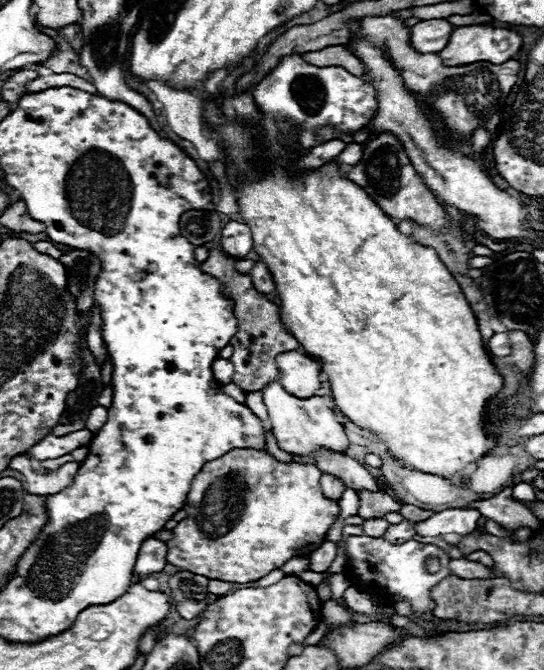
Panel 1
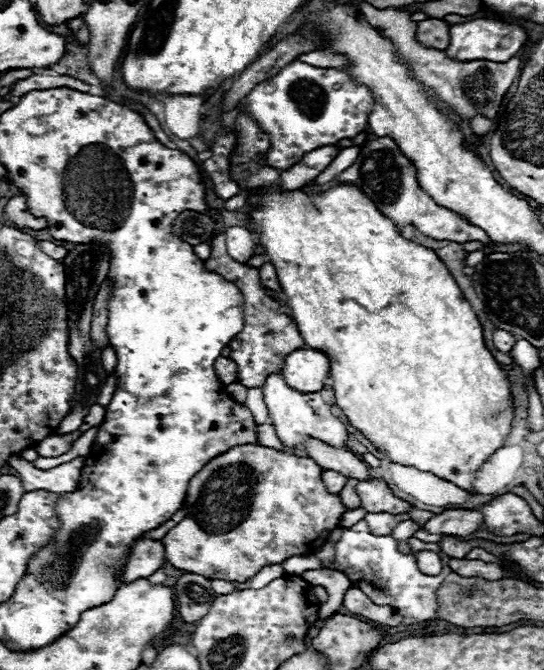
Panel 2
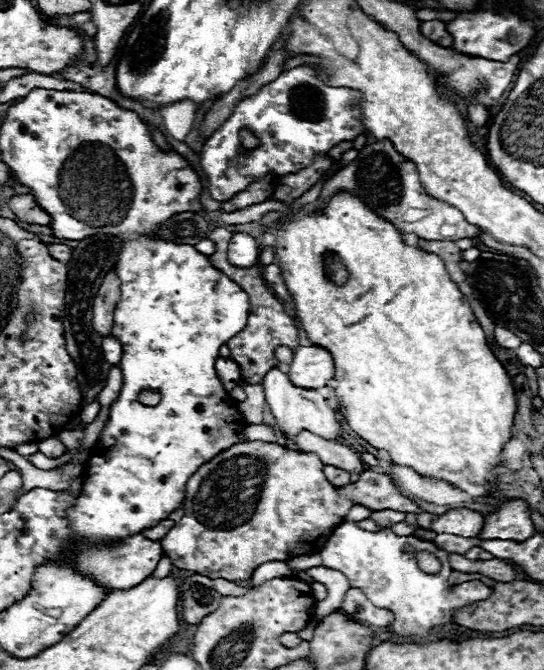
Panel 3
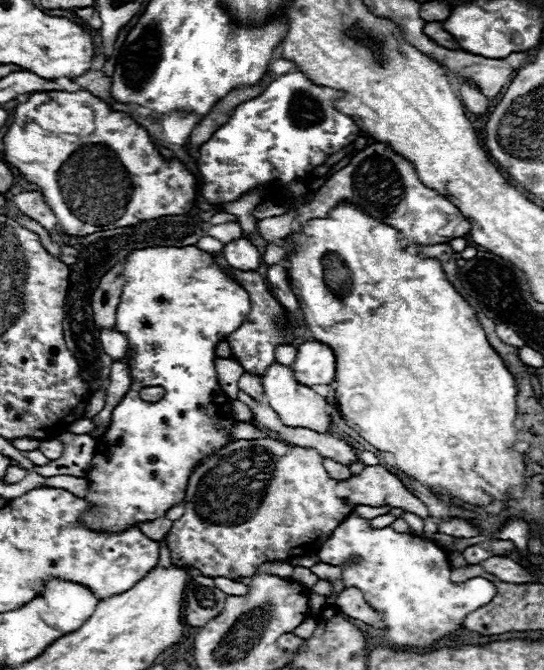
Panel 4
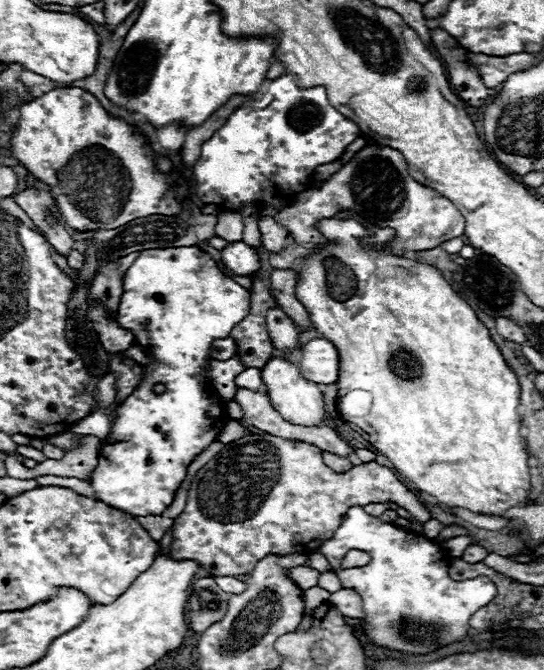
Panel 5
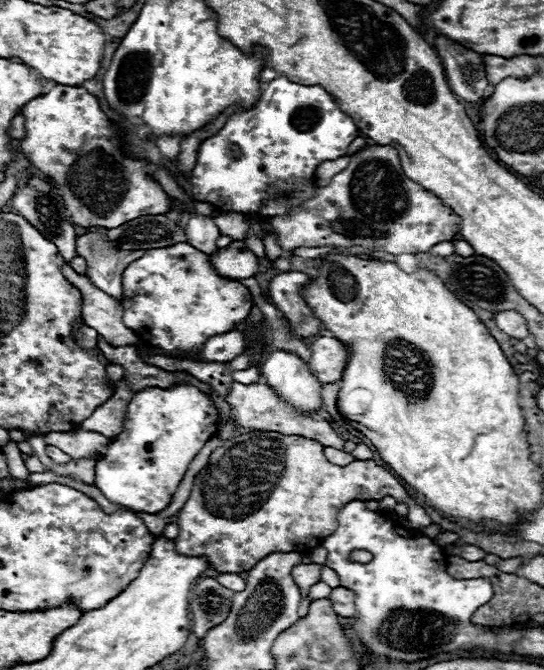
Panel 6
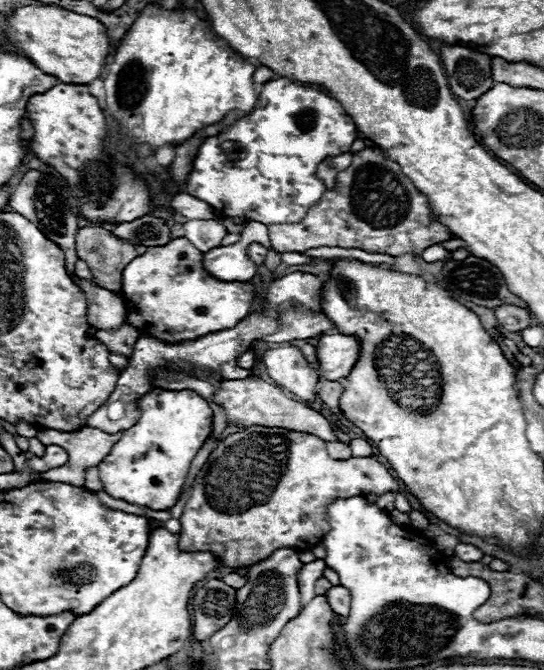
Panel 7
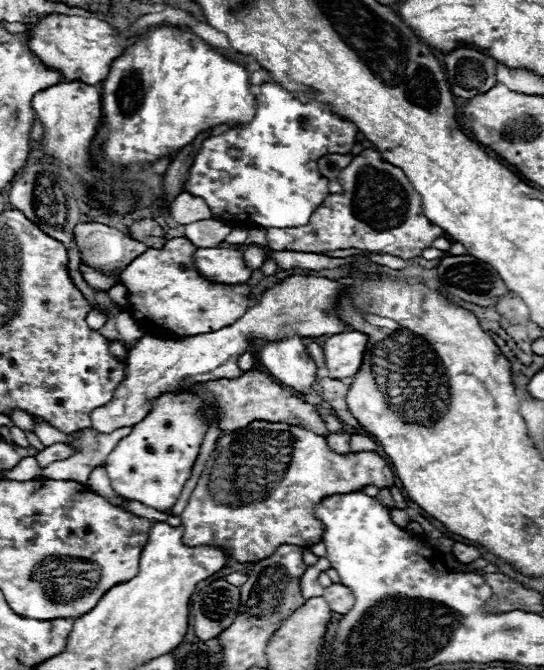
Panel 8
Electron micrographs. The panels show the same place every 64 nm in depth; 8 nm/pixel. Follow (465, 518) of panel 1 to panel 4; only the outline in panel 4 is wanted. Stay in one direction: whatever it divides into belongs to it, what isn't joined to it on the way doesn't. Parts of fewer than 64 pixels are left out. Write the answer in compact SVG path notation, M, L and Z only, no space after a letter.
M452 518L448 522L440 522L438 524L438 532L448 534L448 536L454 536L454 538L470 538L470 536L476 536L478 534L478 530L470 526L470 522L458 520L458 518Z

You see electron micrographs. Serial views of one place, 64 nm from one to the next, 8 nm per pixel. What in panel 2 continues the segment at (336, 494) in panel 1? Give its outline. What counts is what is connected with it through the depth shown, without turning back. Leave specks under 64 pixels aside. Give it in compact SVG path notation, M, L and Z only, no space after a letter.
M324 470L322 478L324 478L324 484L328 486L328 490L334 492L334 494L338 494L346 486L346 482L348 482L346 476L342 476L340 472L334 472L334 470Z

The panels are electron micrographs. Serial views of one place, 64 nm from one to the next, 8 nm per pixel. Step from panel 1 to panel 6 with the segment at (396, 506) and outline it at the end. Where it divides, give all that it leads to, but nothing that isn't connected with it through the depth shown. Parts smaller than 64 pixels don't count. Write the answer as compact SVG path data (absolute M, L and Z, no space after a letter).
M252 430L226 440L212 452L208 464L198 472L190 498L178 518L180 534L176 538L176 550L186 556L206 556L208 564L218 572L244 572L272 552L308 554L312 548L320 546L330 532L334 532L338 526L336 514L342 504L348 504L350 500L380 500L384 496L394 496L410 506L412 528L426 528L432 524L426 510L408 498L408 492L390 470L378 466L374 460L354 460L348 466L336 466L326 460L324 446L316 440Z

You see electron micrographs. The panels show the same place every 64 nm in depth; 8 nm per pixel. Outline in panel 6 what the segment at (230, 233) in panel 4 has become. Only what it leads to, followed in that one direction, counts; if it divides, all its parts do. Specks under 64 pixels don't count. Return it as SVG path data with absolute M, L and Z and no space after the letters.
M228 212L228 214L220 214L214 218L216 226L220 228L220 232L224 236L232 236L234 240L242 240L242 232L248 230L250 222L246 216L238 216L236 212Z

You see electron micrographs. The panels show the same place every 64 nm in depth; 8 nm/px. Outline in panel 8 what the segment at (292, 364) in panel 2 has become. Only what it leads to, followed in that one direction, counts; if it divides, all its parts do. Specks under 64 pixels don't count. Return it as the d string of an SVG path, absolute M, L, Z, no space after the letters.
M356 330L332 334L322 344L326 366L328 366L328 376L340 378L340 380L354 376L362 364L366 342L368 342L368 336Z

